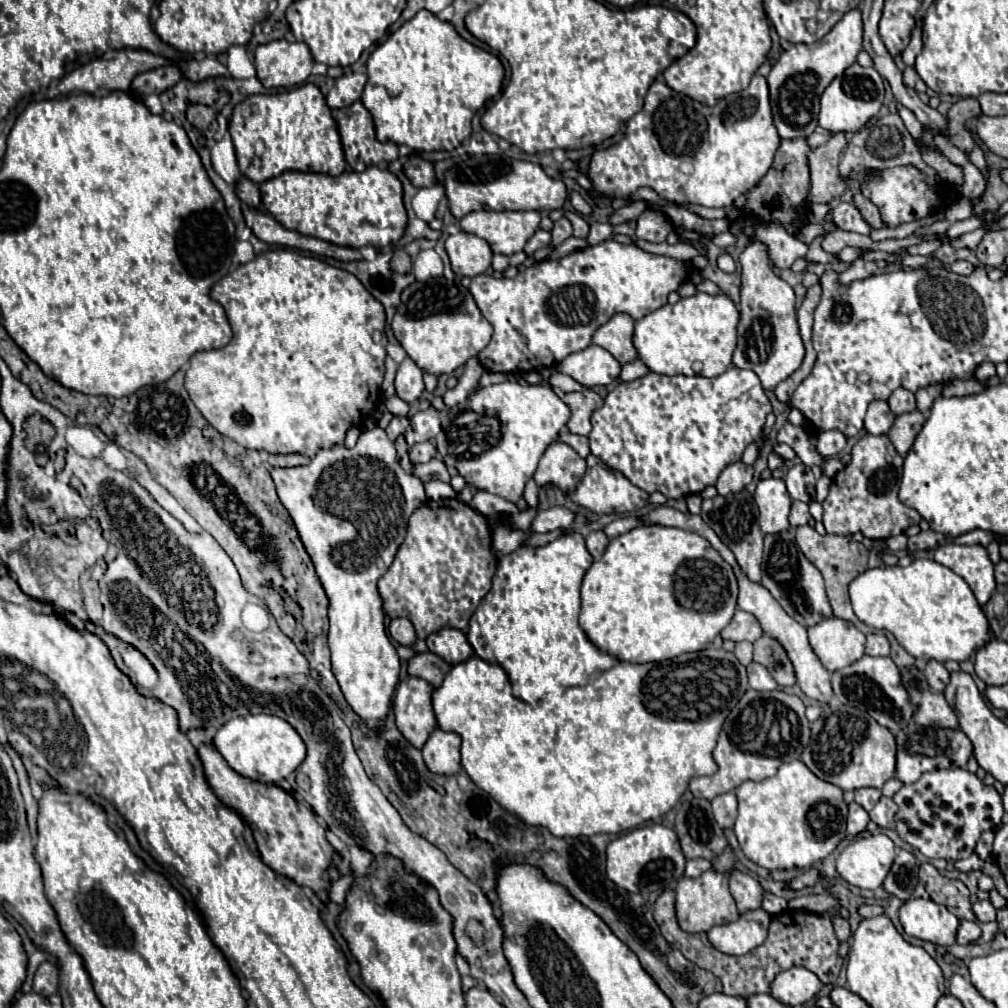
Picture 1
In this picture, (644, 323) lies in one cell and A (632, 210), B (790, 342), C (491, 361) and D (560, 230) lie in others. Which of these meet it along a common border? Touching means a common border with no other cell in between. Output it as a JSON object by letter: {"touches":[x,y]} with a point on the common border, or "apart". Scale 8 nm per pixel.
{"A":"apart","B":{"touches":[736,334]},"C":{"touches":[650,311]},"D":"apart"}

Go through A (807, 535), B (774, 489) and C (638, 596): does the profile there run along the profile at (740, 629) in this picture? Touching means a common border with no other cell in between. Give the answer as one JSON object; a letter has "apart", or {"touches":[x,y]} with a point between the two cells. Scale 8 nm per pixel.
{"A":"apart","B":"apart","C":{"touches":[728,623]}}

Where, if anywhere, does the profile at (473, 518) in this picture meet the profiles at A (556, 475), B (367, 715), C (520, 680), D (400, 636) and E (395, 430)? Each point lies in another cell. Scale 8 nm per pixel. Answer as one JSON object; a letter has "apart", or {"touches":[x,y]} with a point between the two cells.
{"A":"apart","B":{"touches":[393,560]},"C":{"touches":[484,595]},"D":{"touches":[410,622]},"E":"apart"}

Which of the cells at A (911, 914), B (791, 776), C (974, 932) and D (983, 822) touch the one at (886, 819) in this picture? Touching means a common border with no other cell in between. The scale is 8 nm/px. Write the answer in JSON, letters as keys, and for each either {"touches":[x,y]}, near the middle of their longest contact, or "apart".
{"A":"apart","B":"apart","C":"apart","D":{"touches":[895,812]}}

